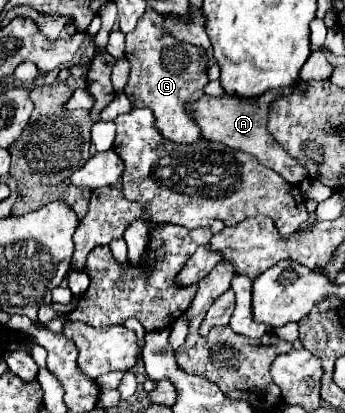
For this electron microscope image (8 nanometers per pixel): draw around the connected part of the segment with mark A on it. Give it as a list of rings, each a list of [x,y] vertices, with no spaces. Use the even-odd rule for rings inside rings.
[[[203,96],[201,100],[189,104],[189,112],[193,114],[195,122],[201,128],[201,136],[205,140],[221,142],[233,150],[241,150],[247,154],[253,154],[263,166],[275,170],[279,176],[283,176],[289,184],[299,186],[307,178],[307,168],[303,168],[289,152],[285,152],[275,138],[267,132],[267,108],[269,104],[279,98],[279,96],[263,96],[263,100],[257,100],[255,104],[247,100],[235,100],[235,96],[221,96],[221,98],[211,98]]]

